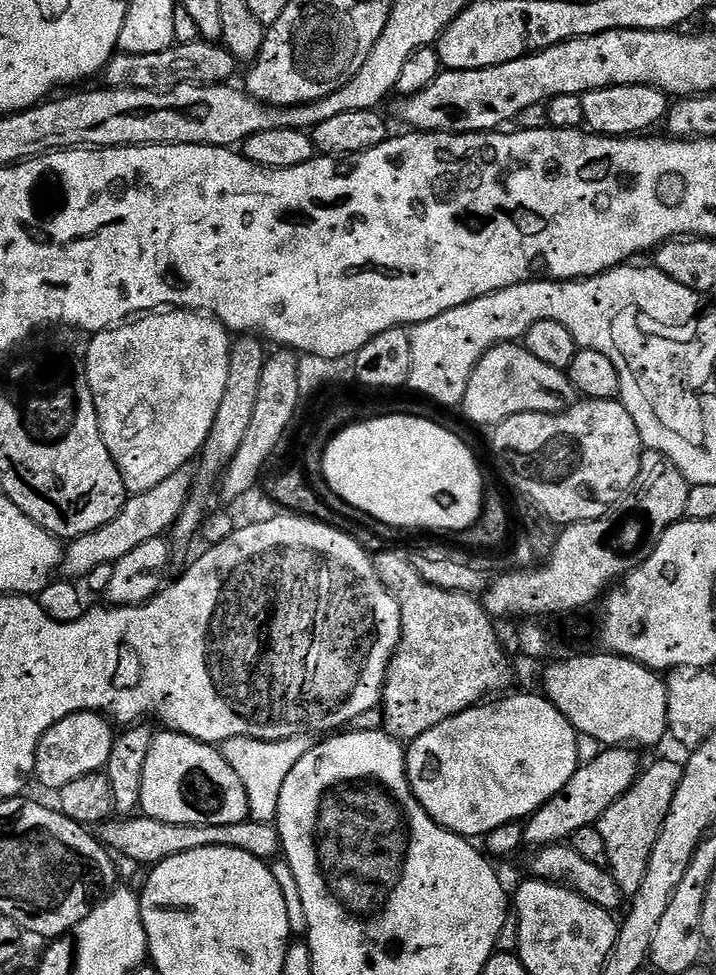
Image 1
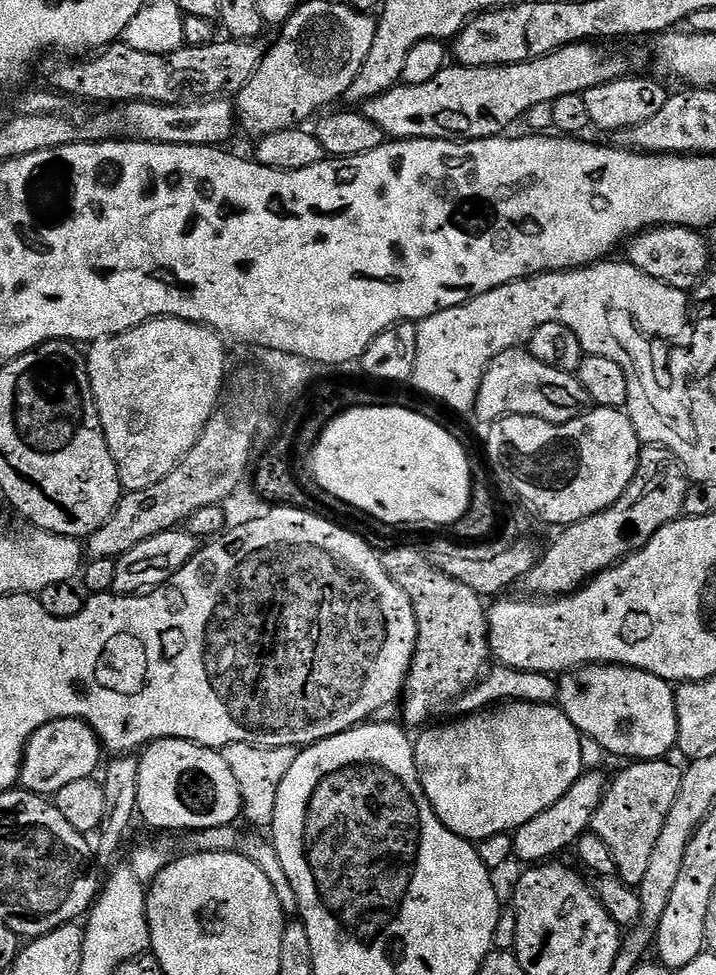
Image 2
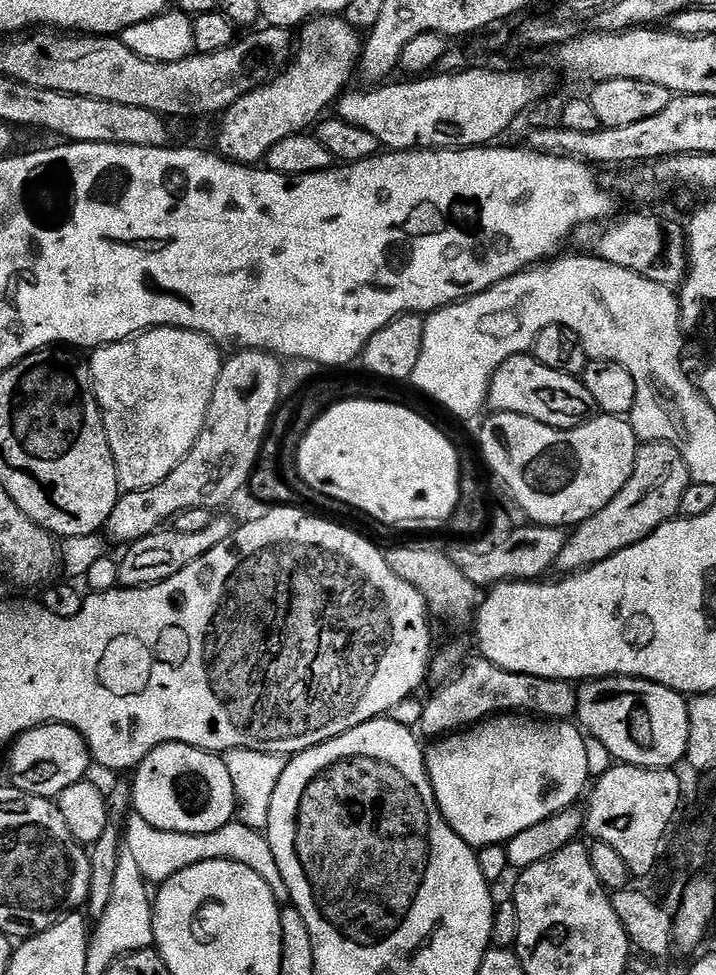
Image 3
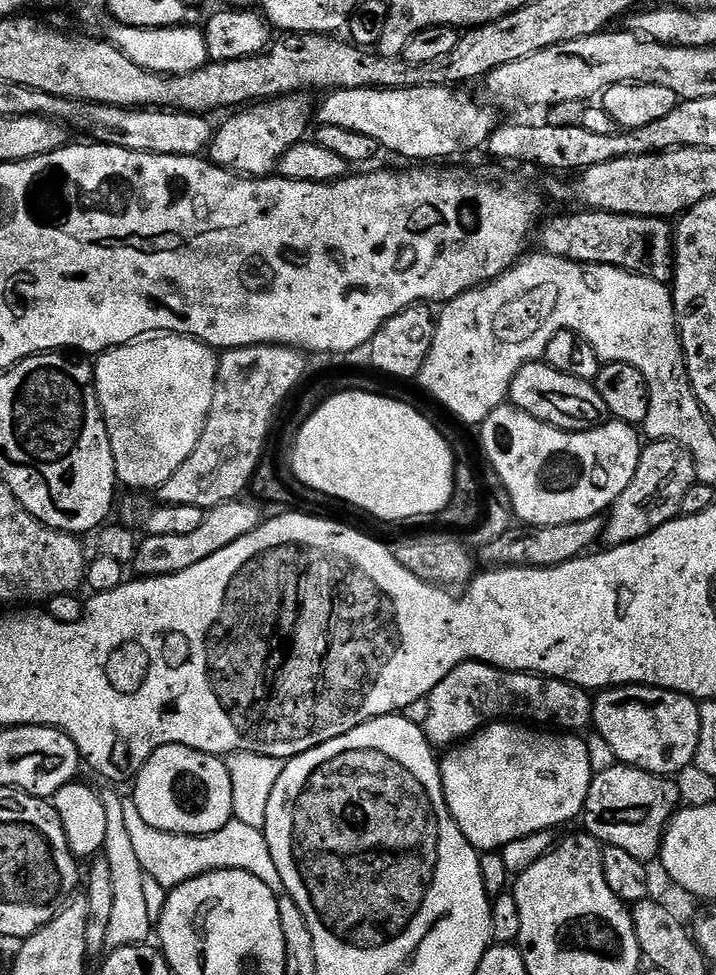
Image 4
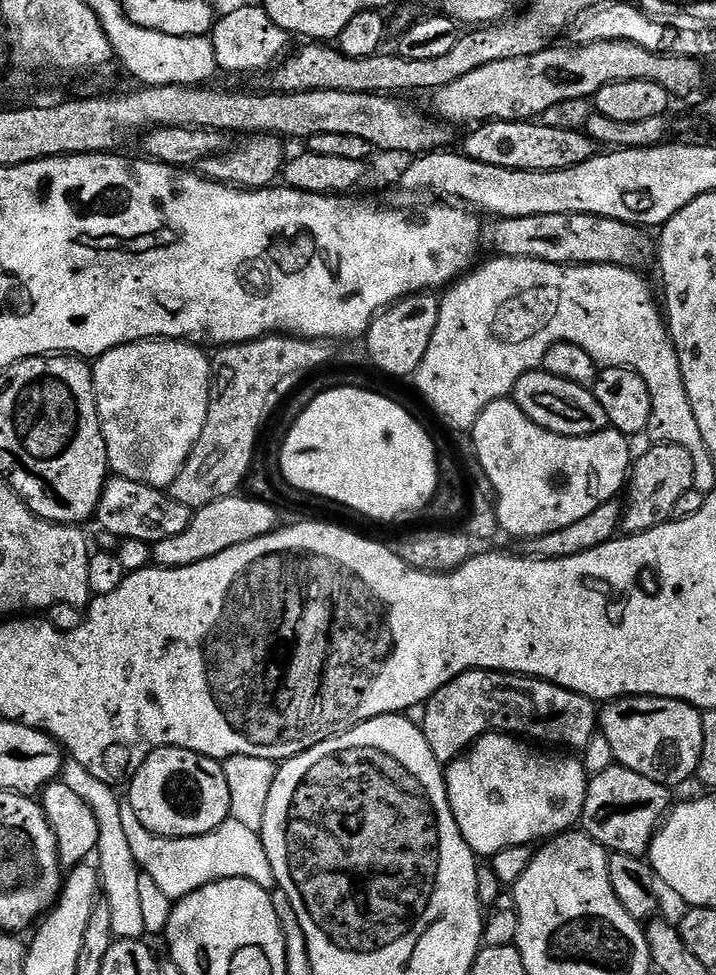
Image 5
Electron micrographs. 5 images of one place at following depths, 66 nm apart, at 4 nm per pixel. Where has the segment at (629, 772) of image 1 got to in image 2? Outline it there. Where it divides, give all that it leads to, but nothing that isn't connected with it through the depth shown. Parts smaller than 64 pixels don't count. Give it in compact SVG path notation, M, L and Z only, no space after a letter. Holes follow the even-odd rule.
M600 770L585 771L584 775L578 778L578 782L574 782L574 786L570 786L570 790L566 790L566 794L562 794L562 798L558 798L558 802L554 802L554 806L542 810L542 814L530 818L530 822L526 822L521 828L516 829L512 836L515 859L517 861L525 860L525 865L535 866L559 857L556 855L566 851L567 848L569 851L579 836L583 836L591 829L592 815L596 813L596 807L604 797L606 787L604 774Z

